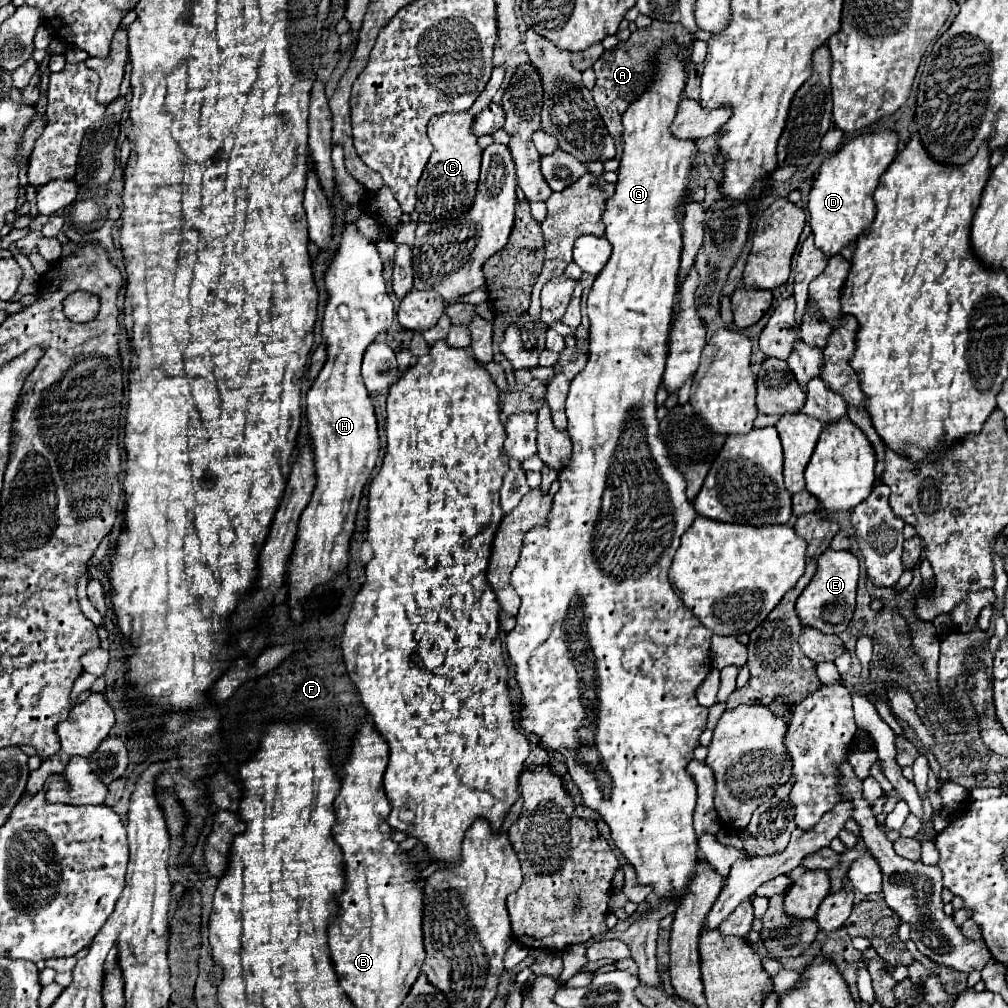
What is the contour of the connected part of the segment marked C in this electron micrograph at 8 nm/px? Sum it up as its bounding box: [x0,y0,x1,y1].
[415,112,483,222]

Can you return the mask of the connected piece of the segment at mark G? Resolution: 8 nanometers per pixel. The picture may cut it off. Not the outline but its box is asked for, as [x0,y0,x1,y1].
[507,44,713,898]

